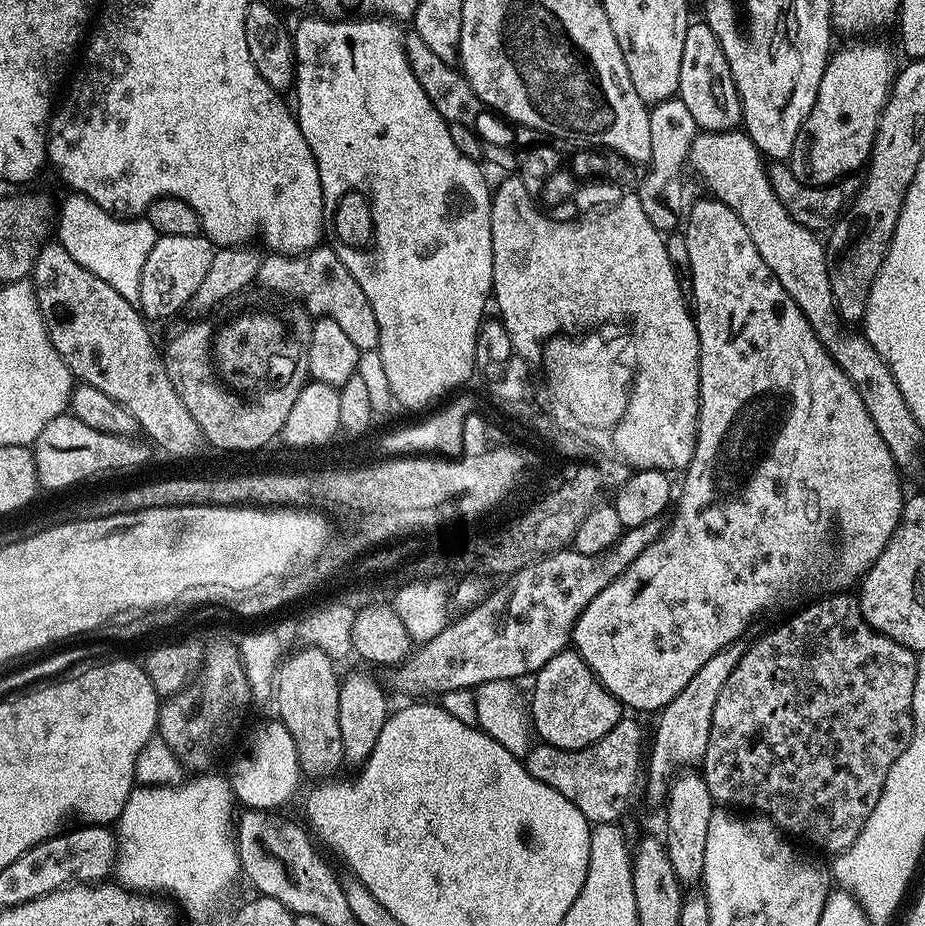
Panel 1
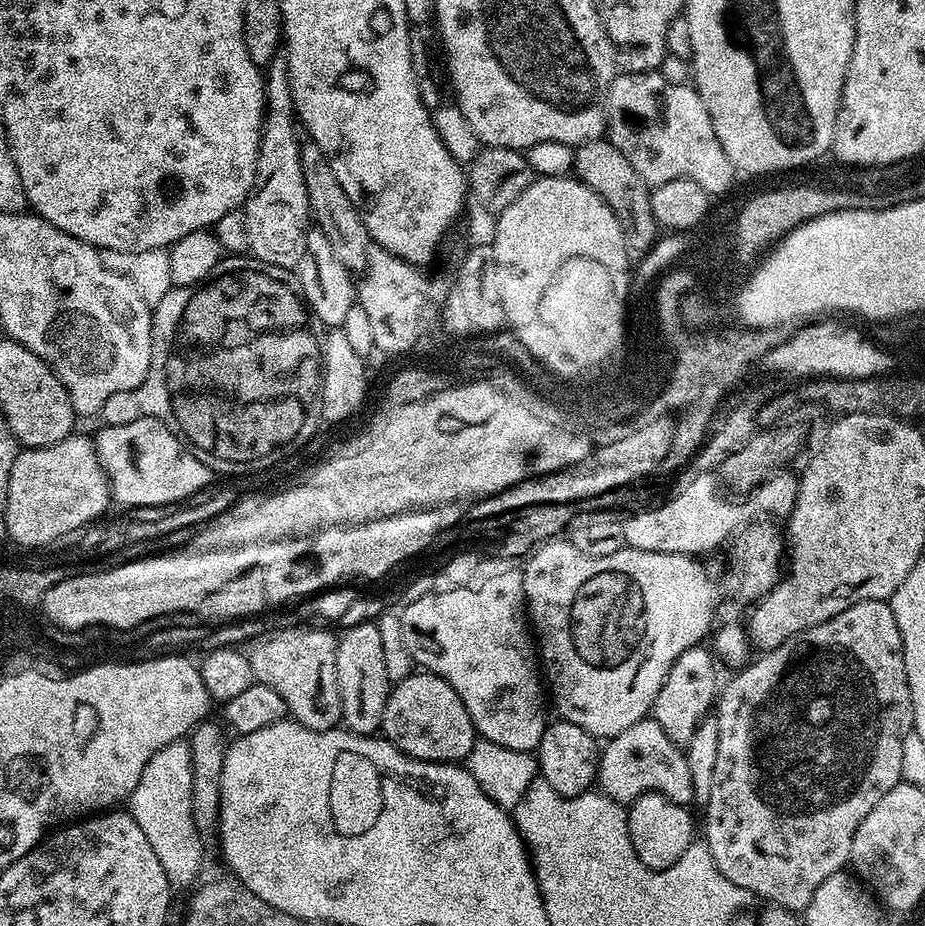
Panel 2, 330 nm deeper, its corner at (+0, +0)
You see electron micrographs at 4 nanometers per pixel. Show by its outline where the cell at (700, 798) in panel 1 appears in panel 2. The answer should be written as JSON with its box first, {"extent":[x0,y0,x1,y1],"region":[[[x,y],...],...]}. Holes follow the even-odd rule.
{"extent":[650,646,717,746],"region":[[[704,646],[687,648],[670,666],[662,690],[658,690],[658,698],[654,698],[650,716],[658,722],[658,726],[662,726],[672,744],[686,746],[690,738],[694,738],[694,730],[701,720],[713,711],[717,699],[716,664],[711,654]]]}

